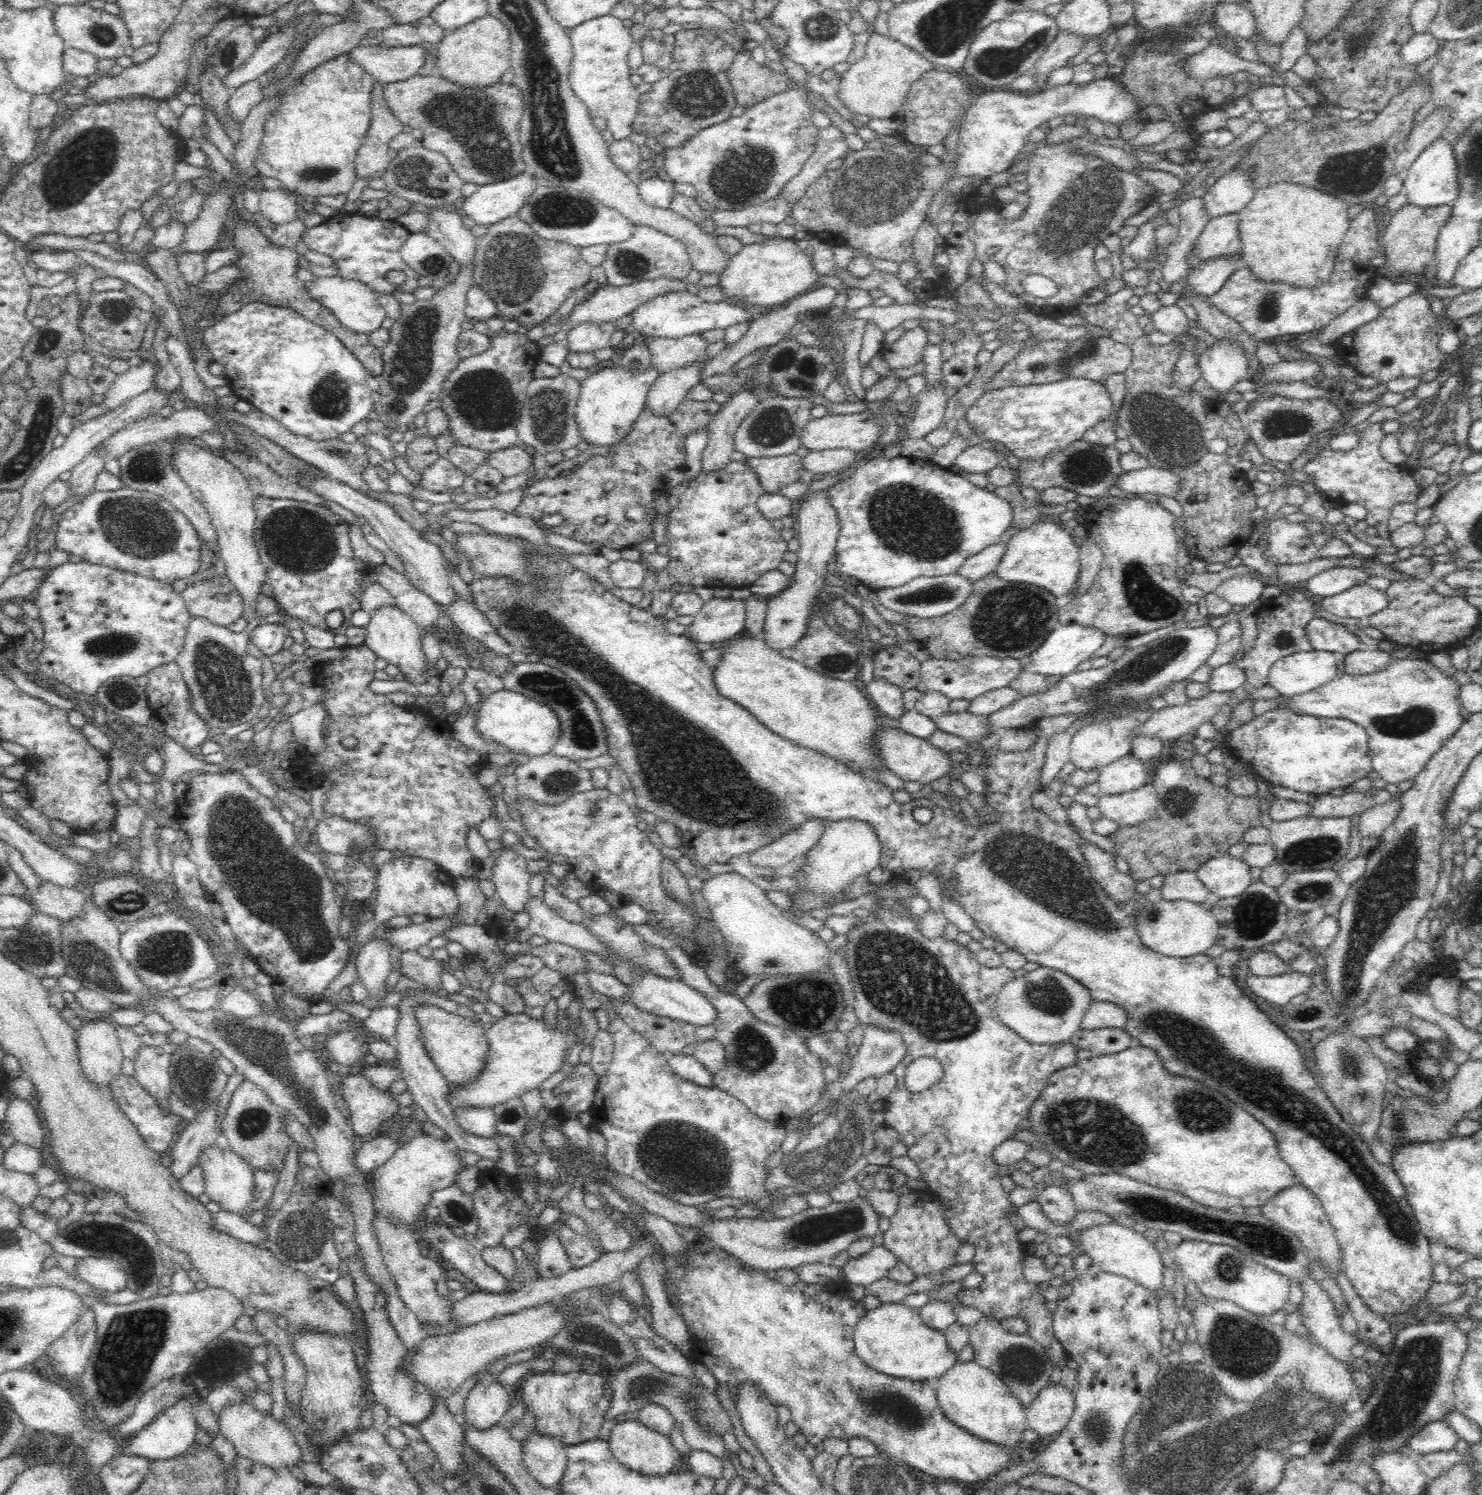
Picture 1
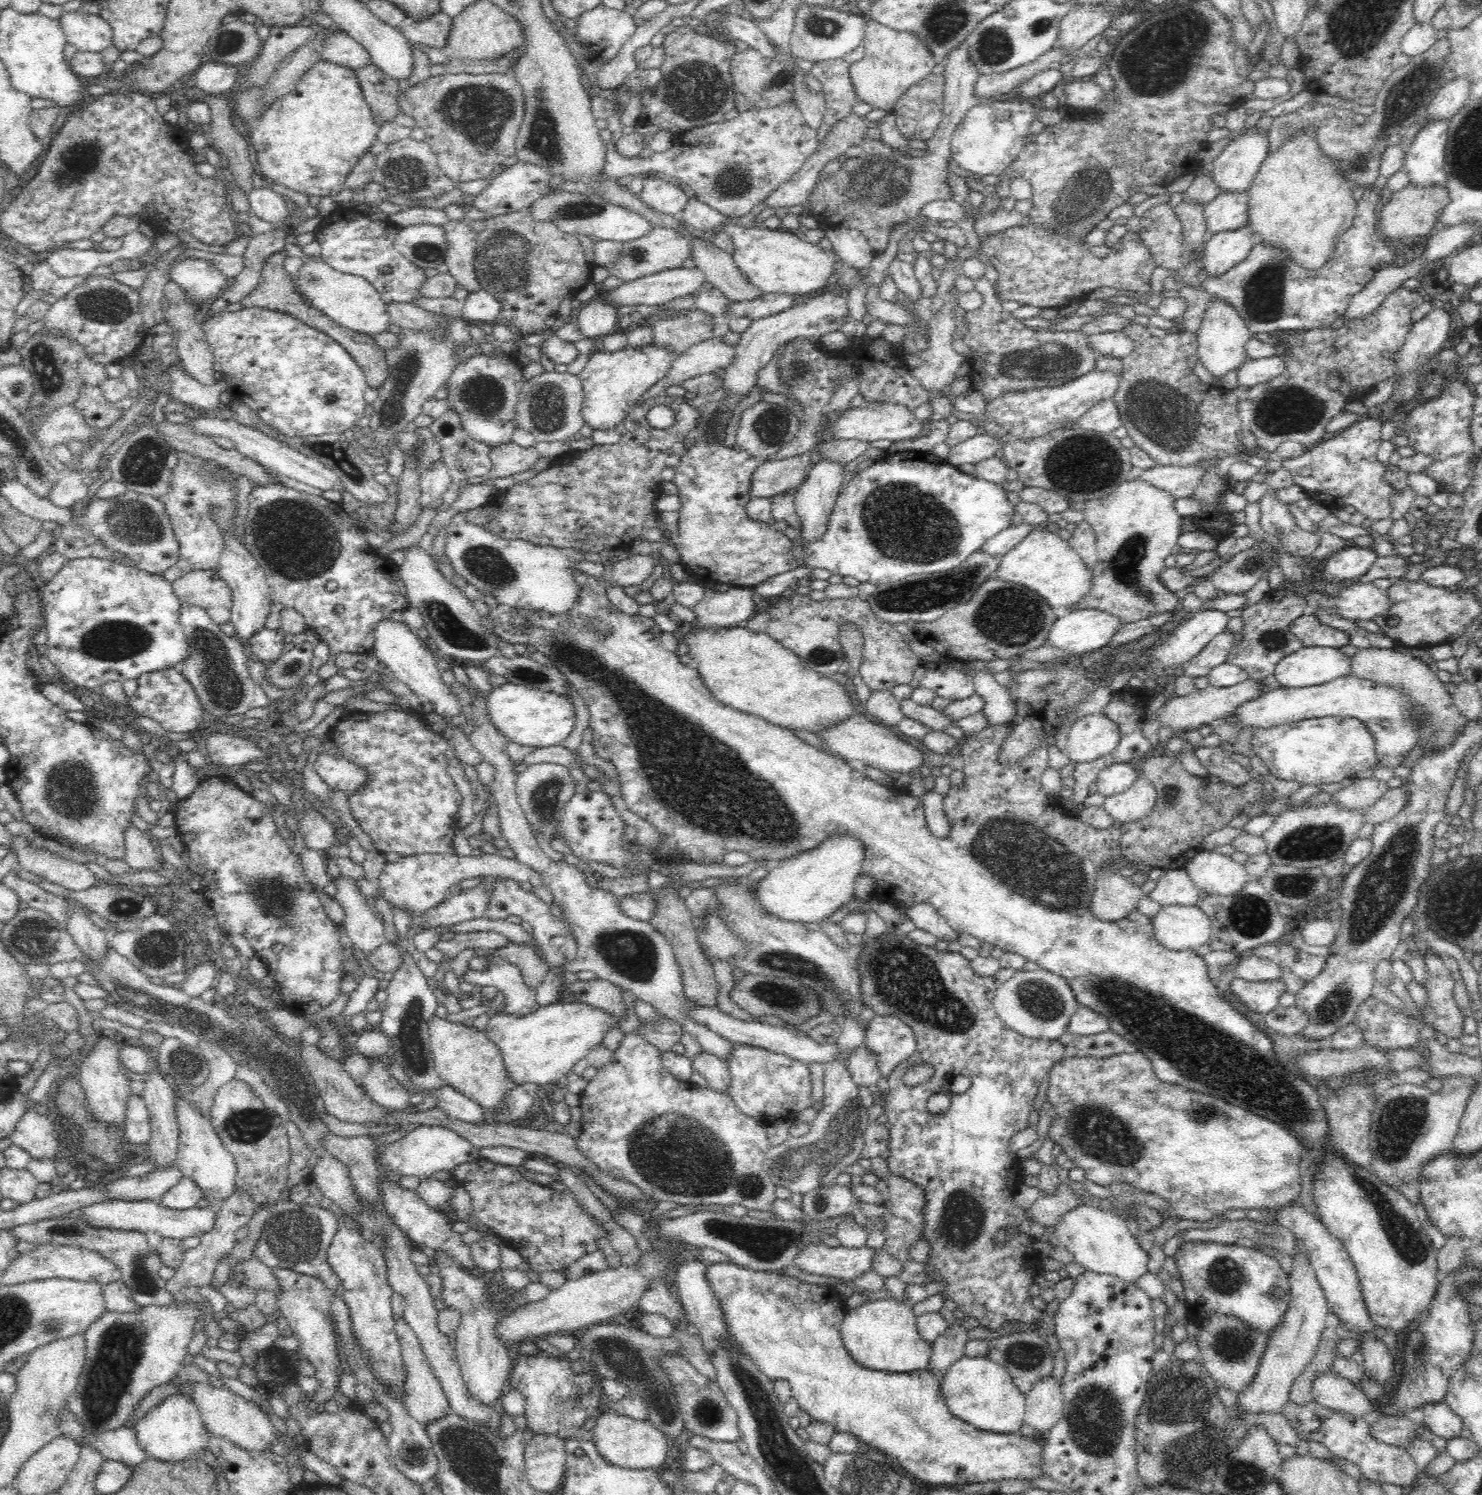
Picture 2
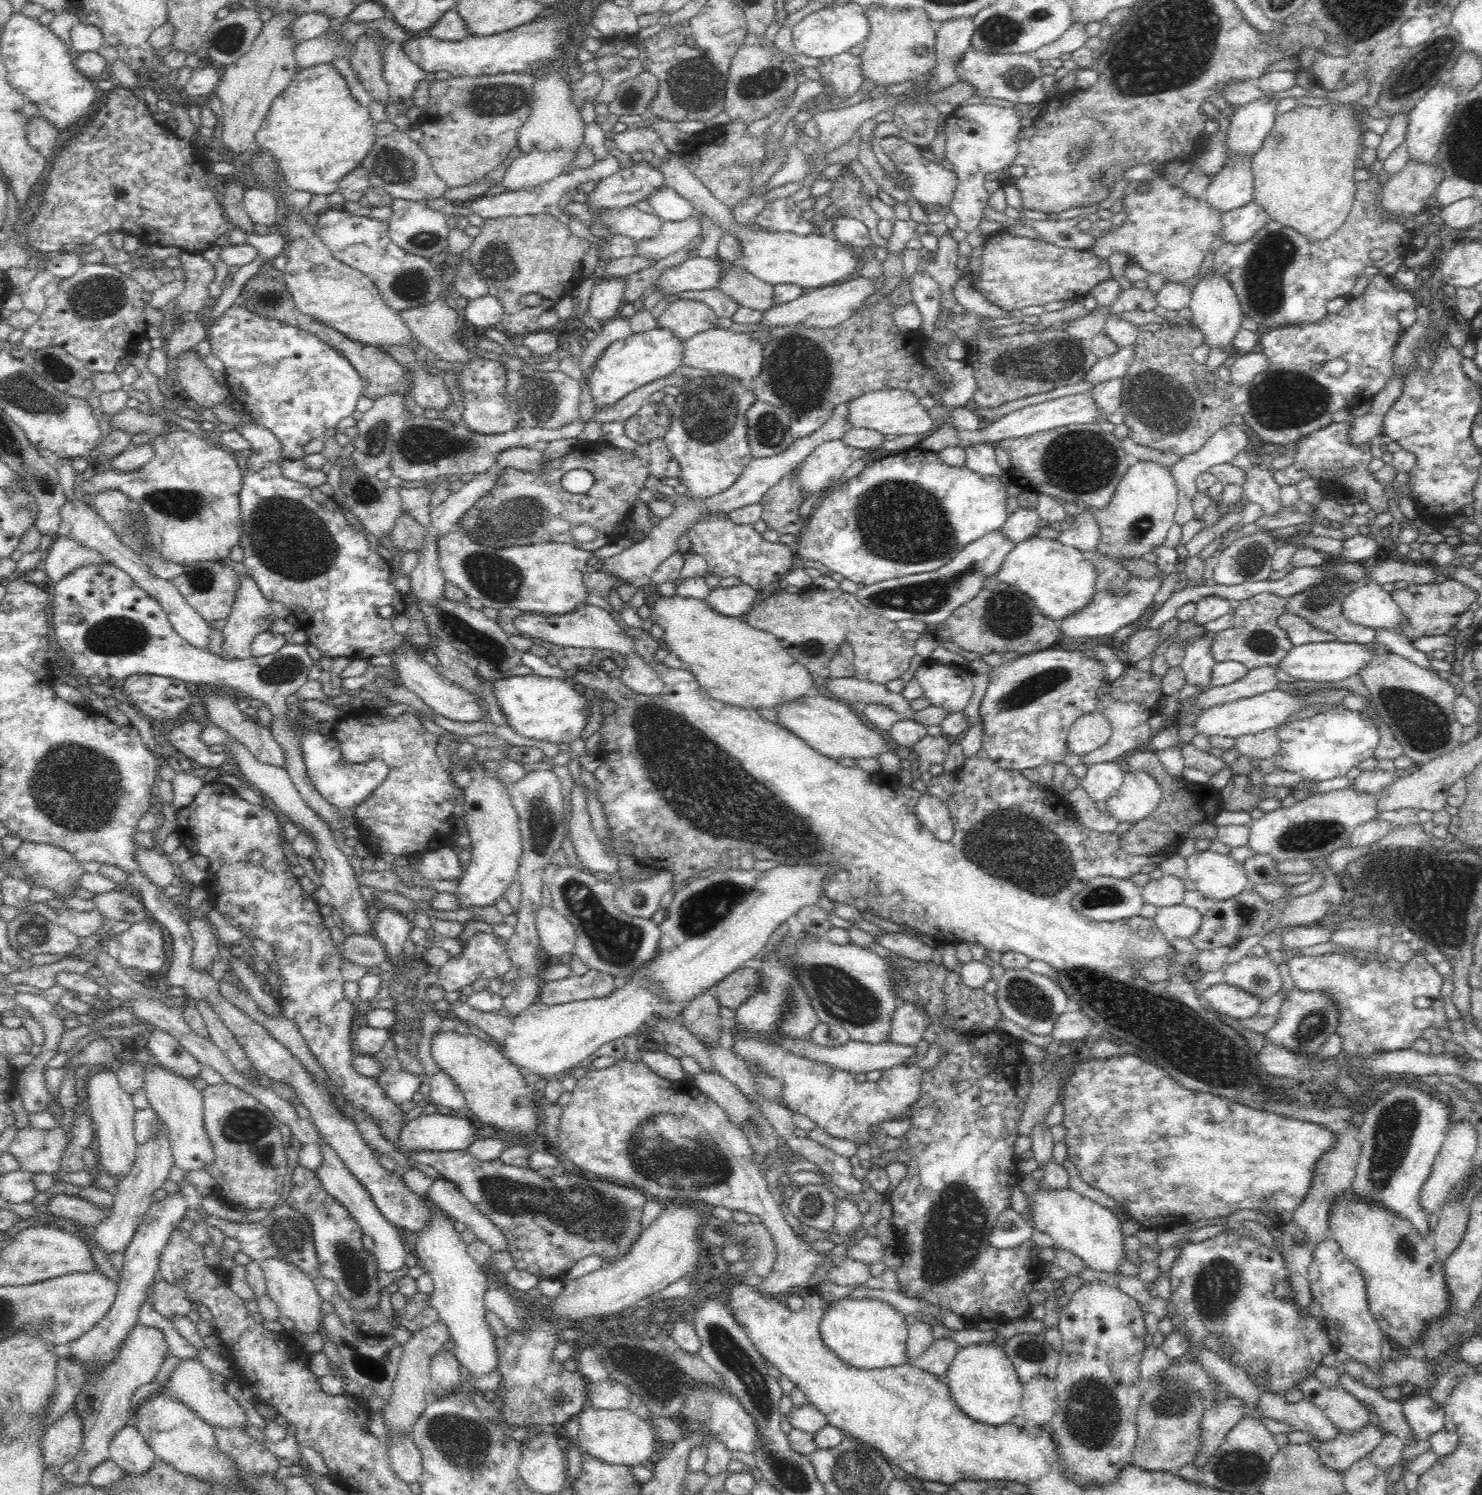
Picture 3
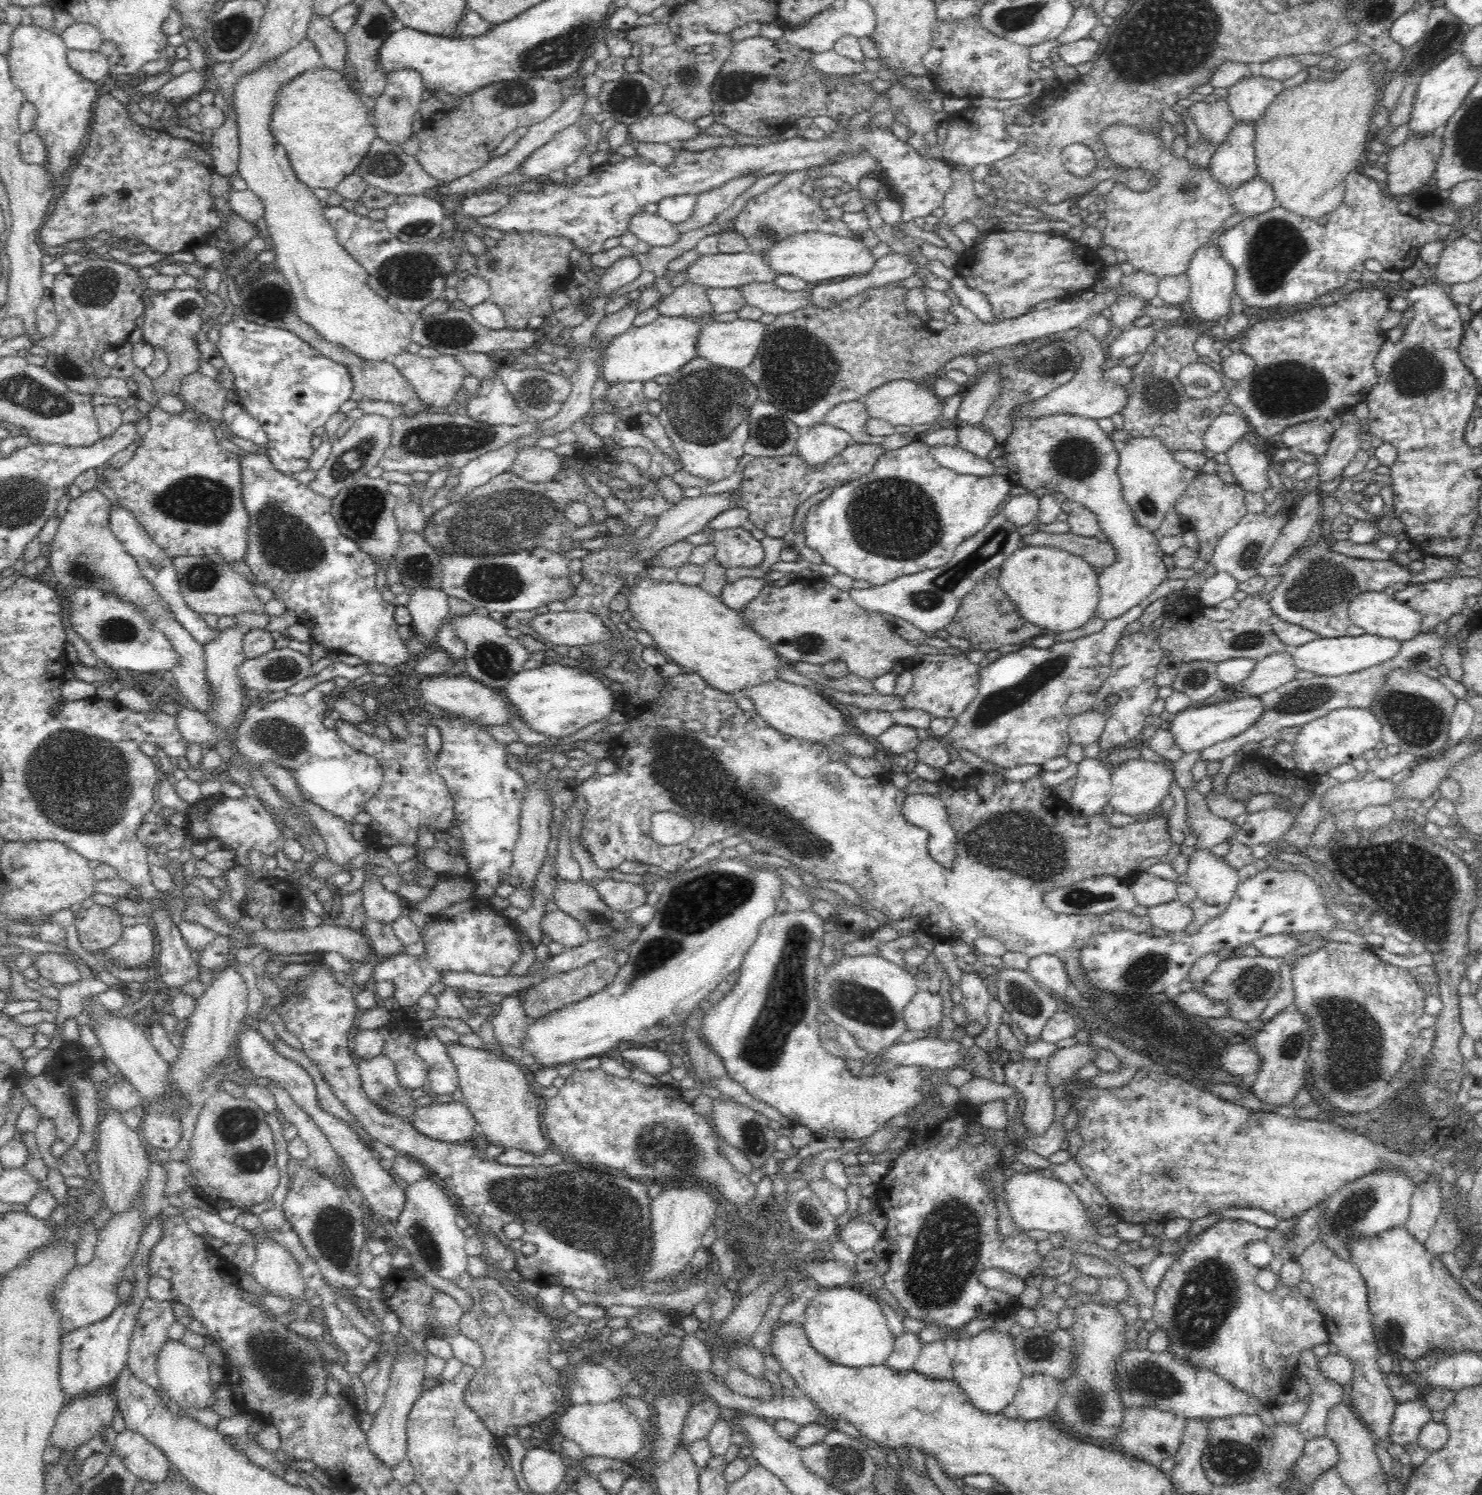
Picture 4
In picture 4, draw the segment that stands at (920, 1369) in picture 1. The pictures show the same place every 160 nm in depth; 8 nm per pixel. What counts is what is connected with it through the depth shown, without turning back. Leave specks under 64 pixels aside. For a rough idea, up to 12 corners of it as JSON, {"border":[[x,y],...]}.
{"border":[[825,1289],[801,1322],[850,1368],[886,1364],[896,1338],[867,1290]]}

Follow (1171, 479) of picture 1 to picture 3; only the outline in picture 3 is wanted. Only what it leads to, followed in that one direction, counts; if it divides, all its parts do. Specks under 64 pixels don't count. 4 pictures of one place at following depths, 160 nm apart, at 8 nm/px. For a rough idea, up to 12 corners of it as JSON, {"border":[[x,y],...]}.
{"border":[[1230,423],[1198,452],[1168,467],[1177,487],[1176,523],[1194,519],[1197,479],[1250,448]]}

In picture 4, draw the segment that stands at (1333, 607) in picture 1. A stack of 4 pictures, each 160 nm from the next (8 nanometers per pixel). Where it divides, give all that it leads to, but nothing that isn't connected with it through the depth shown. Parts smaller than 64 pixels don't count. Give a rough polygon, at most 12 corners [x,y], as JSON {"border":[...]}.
{"border":[[1383,591],[1350,601],[1350,621],[1406,642],[1420,614]]}

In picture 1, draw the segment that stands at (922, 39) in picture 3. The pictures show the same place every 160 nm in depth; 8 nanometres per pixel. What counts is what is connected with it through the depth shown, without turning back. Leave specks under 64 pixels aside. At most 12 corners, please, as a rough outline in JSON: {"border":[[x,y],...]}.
{"border":[[872,30],[835,83],[850,114],[890,119],[934,66]]}

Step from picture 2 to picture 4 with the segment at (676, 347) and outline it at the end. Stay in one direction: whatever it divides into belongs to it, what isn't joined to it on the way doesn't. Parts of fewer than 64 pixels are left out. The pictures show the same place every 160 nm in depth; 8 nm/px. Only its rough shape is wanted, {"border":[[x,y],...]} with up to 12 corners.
{"border":[[690,282],[658,304],[668,318],[714,321],[706,289]]}

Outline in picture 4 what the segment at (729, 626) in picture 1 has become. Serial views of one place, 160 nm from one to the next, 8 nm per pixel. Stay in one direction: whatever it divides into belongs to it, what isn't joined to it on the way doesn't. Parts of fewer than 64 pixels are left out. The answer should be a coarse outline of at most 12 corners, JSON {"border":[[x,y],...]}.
{"border":[[762,578],[727,582],[719,597],[742,612],[760,594]]}

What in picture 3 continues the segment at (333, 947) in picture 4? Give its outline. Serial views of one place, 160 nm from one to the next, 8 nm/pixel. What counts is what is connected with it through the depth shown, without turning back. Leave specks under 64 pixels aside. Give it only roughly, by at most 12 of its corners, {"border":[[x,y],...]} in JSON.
{"border":[[352,935],[340,956],[362,967],[387,967],[376,937]]}

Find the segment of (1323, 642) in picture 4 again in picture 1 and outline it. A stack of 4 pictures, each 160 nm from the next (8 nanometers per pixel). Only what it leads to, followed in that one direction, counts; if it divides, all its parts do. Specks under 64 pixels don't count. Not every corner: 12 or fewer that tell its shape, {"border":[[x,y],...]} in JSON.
{"border":[[1312,649],[1277,660],[1268,685],[1279,696],[1336,678],[1334,653]]}

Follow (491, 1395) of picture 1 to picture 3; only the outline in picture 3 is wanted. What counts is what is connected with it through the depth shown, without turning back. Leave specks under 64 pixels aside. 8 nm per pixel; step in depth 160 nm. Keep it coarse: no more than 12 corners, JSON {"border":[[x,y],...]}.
{"border":[[436,1208],[414,1254],[476,1382],[496,1371],[488,1274]]}

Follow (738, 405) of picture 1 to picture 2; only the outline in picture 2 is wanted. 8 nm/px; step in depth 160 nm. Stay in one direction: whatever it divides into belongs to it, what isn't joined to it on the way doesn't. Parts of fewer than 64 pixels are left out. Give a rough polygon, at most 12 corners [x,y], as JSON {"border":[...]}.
{"border":[[846,293],[751,321],[702,437],[723,445],[736,406],[778,346],[838,331]]}

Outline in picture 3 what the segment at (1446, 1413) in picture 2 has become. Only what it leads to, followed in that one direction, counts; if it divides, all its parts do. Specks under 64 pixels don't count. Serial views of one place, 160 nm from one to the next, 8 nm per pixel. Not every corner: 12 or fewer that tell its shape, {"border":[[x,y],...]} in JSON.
{"border":[[1430,1395],[1402,1400],[1416,1439],[1429,1440],[1445,1430],[1443,1404]]}

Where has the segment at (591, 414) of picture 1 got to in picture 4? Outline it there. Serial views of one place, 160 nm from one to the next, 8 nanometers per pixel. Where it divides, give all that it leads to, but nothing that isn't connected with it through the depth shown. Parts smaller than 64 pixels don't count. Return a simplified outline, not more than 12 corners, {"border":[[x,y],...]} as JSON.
{"border":[[704,321],[633,326],[602,354],[606,388],[671,376]]}

